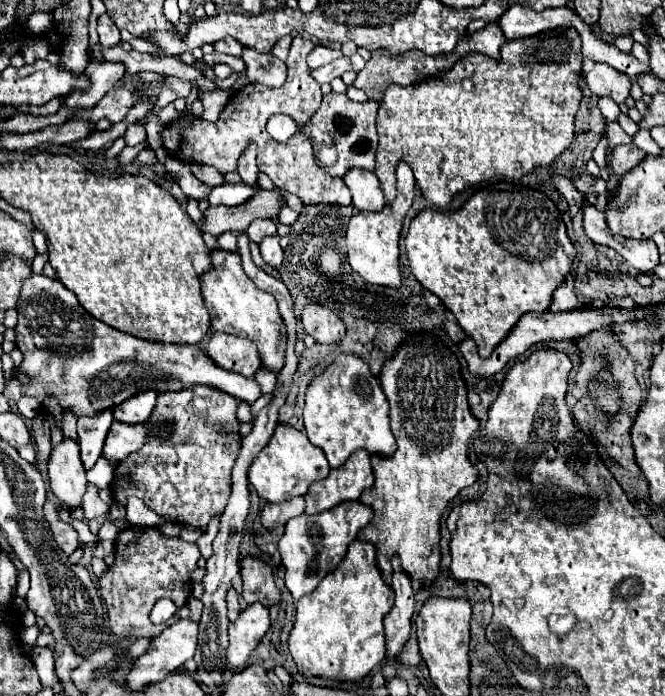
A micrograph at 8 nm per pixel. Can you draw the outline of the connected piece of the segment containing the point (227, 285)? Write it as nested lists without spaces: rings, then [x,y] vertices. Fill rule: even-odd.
[[[213,250],[211,258],[213,258],[213,270],[201,276],[203,300],[211,316],[211,326],[215,330],[255,342],[263,368],[271,372],[281,372],[281,368],[285,366],[287,334],[283,318],[277,308],[277,300],[249,280],[249,276],[241,268],[241,258],[235,252]]]

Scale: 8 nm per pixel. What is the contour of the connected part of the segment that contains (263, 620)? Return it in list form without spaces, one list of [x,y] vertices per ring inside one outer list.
[[[263,604],[247,606],[239,614],[239,618],[233,624],[229,624],[227,662],[233,668],[243,668],[267,630],[269,630],[269,610]]]

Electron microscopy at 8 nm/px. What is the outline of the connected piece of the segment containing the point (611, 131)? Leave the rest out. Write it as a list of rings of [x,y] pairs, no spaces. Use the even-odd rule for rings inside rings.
[[[607,122],[607,126],[605,128],[605,135],[609,141],[606,151],[607,154],[609,154],[611,150],[617,145],[624,143],[629,144],[633,142],[632,137],[631,142],[623,142],[623,140],[621,140],[621,138],[623,138],[623,132],[621,132],[621,130],[623,129],[617,122]],[[609,126],[611,126],[611,128],[609,128]]]

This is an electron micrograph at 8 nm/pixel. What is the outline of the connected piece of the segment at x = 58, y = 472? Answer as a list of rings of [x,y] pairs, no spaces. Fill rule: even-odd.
[[[63,440],[53,448],[49,458],[49,486],[55,498],[69,510],[75,510],[83,502],[87,490],[85,468],[79,458],[79,444],[73,440]]]

